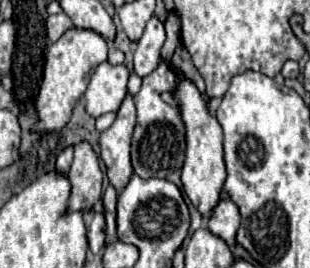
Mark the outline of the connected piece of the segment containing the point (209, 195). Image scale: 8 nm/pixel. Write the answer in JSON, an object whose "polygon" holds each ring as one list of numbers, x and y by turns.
{"polygon":[[177,72,177,82,175,88,171,92,163,92,163,100,171,106,179,108,181,120,185,124,185,164,183,164,183,172,181,172,181,182,185,188,185,194,189,196,189,200,195,204,195,208,207,218,213,210,213,206,219,200,219,192,223,188,225,182,225,164,223,164,223,132,221,126,217,122,217,118,209,112,207,102,203,98,203,94,197,90,197,86,193,84,193,80,189,80,187,76]]}

